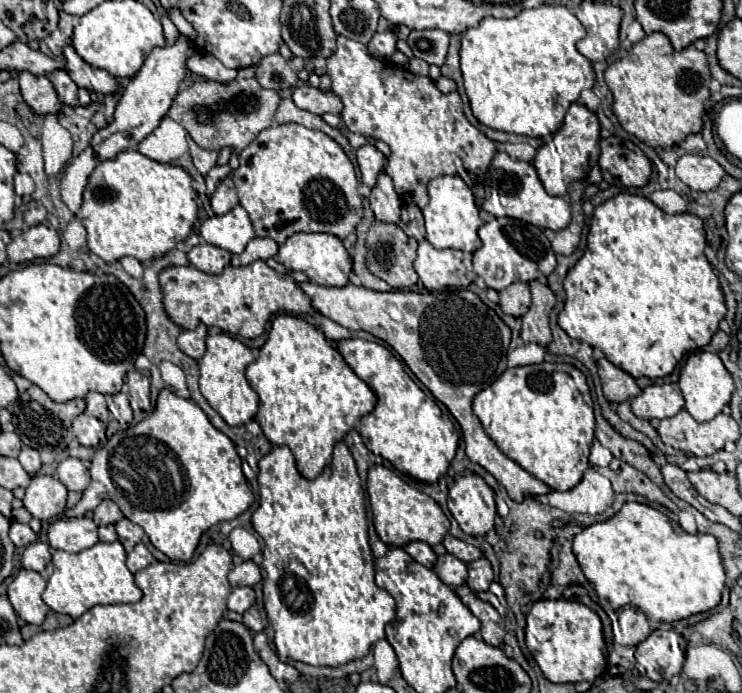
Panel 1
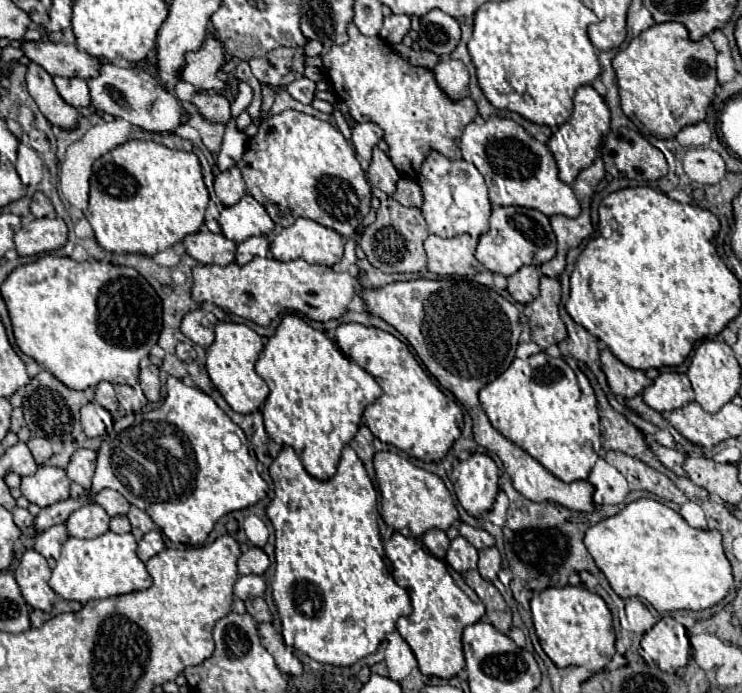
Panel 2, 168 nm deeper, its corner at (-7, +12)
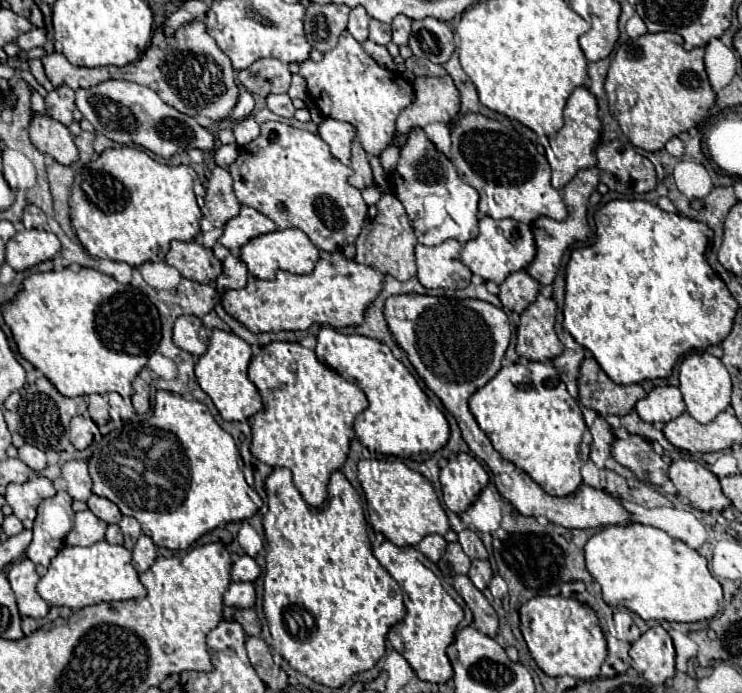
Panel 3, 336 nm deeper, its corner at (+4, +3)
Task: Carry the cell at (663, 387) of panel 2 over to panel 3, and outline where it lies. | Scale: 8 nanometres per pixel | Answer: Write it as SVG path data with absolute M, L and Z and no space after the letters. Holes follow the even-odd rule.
M664 385L654 387L644 399L636 403L636 411L642 421L662 425L684 413L684 399L678 387Z

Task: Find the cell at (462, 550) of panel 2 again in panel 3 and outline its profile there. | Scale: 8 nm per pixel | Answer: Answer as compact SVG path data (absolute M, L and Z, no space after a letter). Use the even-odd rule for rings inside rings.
M448 543L446 553L438 561L438 569L446 579L456 577L456 575L466 575L470 569L470 559L468 555L460 549L460 543Z

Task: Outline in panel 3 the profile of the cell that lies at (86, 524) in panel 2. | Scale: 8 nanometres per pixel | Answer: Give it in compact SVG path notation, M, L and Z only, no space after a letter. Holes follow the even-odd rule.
M80 511L74 517L74 525L72 531L66 537L66 545L80 545L80 547L88 547L94 545L98 541L104 541L104 531L106 531L106 523L100 521L92 511Z

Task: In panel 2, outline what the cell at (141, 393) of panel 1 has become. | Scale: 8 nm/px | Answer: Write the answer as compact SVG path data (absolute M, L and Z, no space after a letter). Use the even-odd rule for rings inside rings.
M149 364L149 366L141 368L139 384L141 384L141 390L143 390L143 394L147 396L149 402L157 402L159 400L161 382L159 382L159 370L157 370L155 364Z

